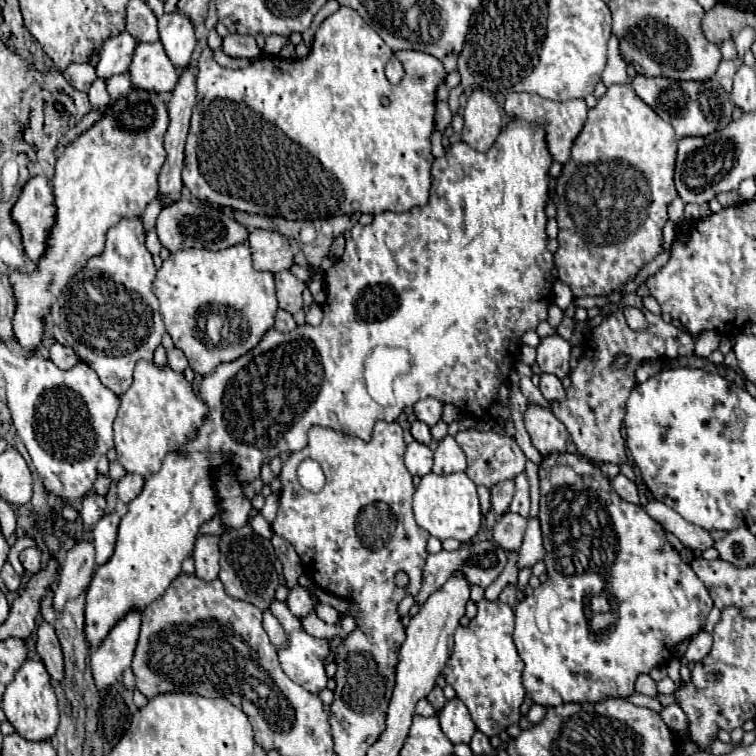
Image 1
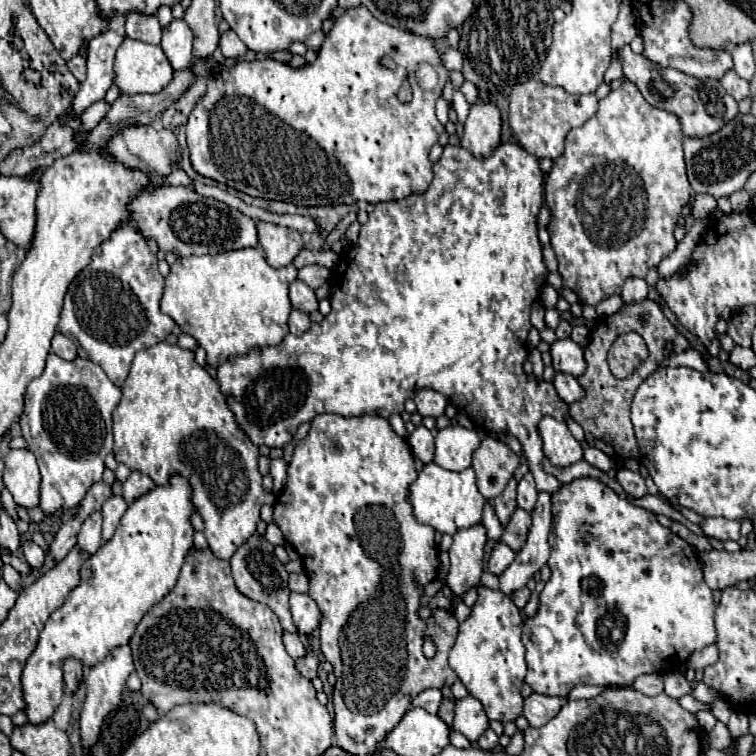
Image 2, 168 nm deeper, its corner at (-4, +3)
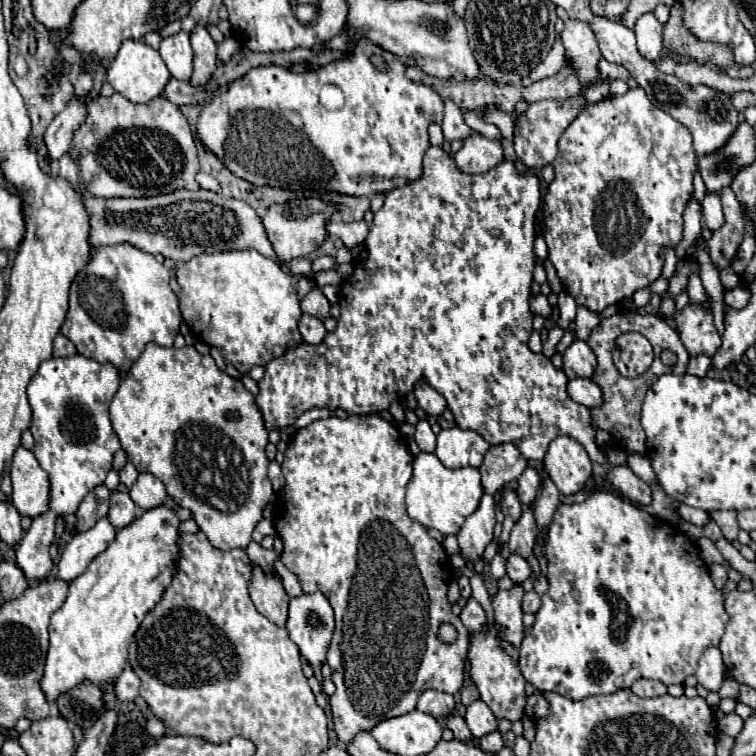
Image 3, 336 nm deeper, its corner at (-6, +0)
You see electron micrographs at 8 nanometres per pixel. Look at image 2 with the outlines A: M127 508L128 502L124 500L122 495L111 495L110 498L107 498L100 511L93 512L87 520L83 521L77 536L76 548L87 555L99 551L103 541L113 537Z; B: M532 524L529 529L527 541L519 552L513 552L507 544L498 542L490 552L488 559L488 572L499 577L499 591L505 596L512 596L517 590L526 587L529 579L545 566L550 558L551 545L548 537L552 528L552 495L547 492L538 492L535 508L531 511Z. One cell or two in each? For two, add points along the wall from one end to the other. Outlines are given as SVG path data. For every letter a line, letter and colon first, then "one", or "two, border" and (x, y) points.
A: two, border (100, 511), (101, 526), (102, 541)
B: two, border (516, 552), (512, 561), (499, 576)

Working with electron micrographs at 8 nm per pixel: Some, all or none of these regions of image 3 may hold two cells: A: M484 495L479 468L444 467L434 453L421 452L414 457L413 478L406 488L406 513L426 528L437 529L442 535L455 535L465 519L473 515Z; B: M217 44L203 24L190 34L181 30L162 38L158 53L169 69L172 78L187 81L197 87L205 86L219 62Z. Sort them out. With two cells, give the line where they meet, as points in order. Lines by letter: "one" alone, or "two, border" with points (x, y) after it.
A: one
B: two, border (190, 34), (189, 41), (193, 53), (191, 61), (193, 69), (190, 79)

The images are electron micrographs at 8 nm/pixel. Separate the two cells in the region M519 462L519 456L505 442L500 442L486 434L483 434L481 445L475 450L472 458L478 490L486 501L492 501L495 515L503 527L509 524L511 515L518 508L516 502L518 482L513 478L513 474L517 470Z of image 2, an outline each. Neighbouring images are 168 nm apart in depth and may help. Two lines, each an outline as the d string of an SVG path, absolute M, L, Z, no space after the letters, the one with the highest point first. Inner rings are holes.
M483 434L481 445L473 454L472 467L478 490L486 501L492 501L503 493L519 462L519 456L505 442Z
M511 477L511 480L507 483L507 487L503 490L503 493L492 500L495 515L503 527L506 527L509 524L511 515L513 515L515 509L518 508L516 502L517 485L517 480Z

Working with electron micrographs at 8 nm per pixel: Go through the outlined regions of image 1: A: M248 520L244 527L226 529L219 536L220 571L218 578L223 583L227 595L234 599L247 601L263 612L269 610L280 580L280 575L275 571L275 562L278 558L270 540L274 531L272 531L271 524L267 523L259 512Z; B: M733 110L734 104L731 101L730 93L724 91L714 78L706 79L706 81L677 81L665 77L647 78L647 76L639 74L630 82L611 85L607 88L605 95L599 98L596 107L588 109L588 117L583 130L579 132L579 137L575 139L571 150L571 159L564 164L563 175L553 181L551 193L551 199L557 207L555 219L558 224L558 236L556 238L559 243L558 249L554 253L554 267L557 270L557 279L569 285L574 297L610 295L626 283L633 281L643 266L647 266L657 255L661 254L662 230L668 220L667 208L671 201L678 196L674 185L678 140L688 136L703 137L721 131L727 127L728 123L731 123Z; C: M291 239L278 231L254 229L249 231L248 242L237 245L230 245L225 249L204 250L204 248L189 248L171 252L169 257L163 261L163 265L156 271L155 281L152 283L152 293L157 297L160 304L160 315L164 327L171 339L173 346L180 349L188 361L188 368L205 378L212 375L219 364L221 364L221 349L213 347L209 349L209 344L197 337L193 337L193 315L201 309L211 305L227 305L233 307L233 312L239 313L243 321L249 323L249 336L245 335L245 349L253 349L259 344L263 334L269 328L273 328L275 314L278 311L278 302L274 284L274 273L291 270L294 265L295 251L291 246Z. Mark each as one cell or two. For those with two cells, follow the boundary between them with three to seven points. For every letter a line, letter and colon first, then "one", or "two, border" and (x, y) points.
A: two, border (252, 519), (249, 522), (251, 529), (256, 534), (269, 539)
B: two, border (630, 82), (634, 91), (670, 124), (678, 139)
C: two, border (247, 242), (250, 250), (251, 265), (256, 270), (267, 271), (273, 274)

